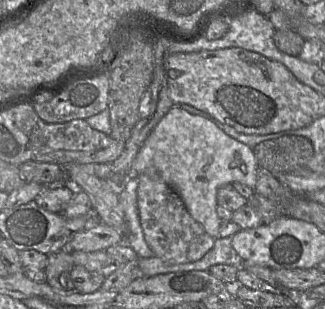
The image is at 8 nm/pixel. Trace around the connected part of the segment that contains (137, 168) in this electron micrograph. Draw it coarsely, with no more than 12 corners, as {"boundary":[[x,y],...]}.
{"boundary":[[173,106],[131,174],[164,181],[213,238],[217,192],[255,188],[253,149]]}

